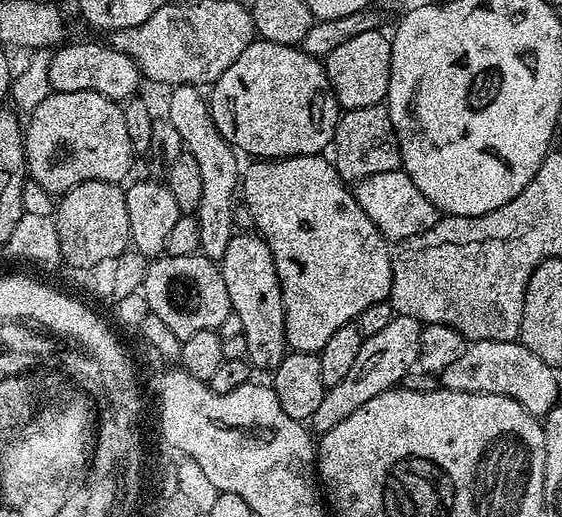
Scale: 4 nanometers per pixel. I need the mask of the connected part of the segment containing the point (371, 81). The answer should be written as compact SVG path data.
M379 28L362 31L354 39L346 39L330 55L323 58L324 70L328 73L330 87L338 99L341 110L347 111L358 107L374 107L387 98L390 87L390 55L392 43L387 36L379 33Z

